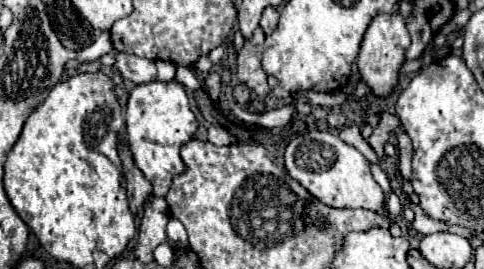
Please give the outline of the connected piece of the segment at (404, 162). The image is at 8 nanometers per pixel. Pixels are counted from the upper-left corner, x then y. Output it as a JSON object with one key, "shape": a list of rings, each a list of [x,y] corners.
{"shape":[[[403,128],[397,130],[397,140],[399,140],[399,170],[403,174],[405,180],[411,180],[411,140],[409,136],[403,132]]]}

